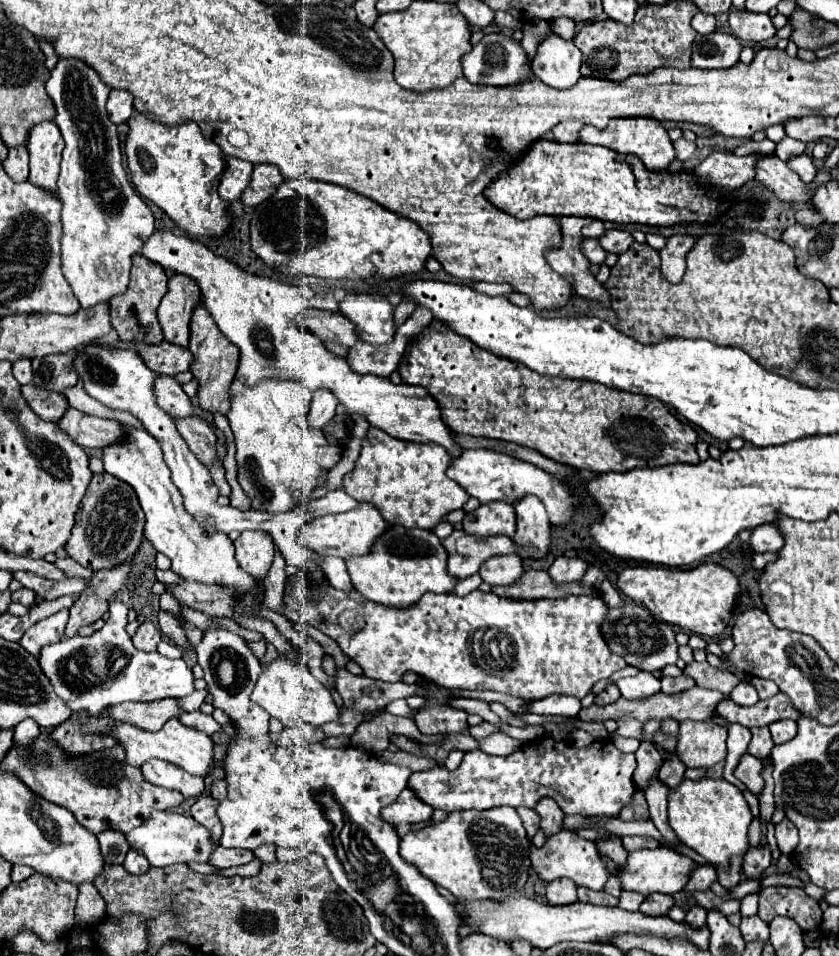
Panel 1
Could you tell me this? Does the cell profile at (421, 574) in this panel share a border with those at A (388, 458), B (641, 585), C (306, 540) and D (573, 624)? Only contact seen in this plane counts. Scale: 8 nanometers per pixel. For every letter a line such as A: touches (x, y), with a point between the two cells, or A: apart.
A: touches (409, 527)
B: apart
C: touches (370, 547)
D: touches (398, 606)

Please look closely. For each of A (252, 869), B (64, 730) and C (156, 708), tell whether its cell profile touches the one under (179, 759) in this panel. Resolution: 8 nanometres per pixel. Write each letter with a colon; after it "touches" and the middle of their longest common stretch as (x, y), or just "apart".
A: apart
B: touches (95, 733)
C: touches (139, 726)

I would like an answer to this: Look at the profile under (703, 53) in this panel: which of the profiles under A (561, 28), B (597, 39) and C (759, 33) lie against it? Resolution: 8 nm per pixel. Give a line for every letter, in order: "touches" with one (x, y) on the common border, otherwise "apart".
A: apart
B: touches (691, 50)
C: touches (738, 38)

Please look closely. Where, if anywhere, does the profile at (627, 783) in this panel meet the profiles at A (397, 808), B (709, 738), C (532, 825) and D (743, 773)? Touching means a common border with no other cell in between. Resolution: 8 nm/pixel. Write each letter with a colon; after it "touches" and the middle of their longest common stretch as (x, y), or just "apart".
A: touches (420, 798)
B: apart
C: touches (525, 806)
D: apart

